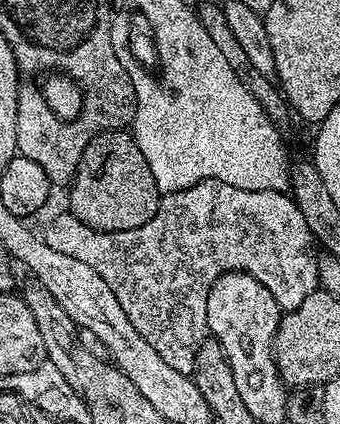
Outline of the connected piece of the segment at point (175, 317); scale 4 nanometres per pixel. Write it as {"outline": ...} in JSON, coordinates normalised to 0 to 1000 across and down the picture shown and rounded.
{"outline":[[[594,425],[544,448],[488,455],[471,469],[462,505],[450,505],[450,514],[438,524],[426,524],[426,533],[403,533],[403,542],[288,547],[250,533],[250,524],[212,509],[206,498],[185,495],[176,509],[162,509],[141,524],[138,547],[124,550],[124,561],[135,575],[156,580],[156,590],[179,590],[179,599],[203,599],[203,608],[229,608],[259,627],[274,627],[274,637],[285,637],[285,646],[297,646],[297,656],[309,656],[309,665],[321,665],[321,684],[332,684],[332,693],[344,693],[344,712],[356,712],[368,741],[379,741],[379,759],[391,759],[391,769],[403,769],[403,788],[415,788],[415,797],[426,797],[426,807],[438,807],[438,816],[450,816],[450,825],[462,825],[462,835],[474,835],[474,844],[485,844],[485,854],[497,854],[497,863],[509,863],[509,873],[532,873],[532,882],[547,887],[562,887],[571,880],[579,825],[603,809],[603,795],[612,790],[615,684],[626,675],[626,665],[638,665],[638,656],[656,642],[729,642],[744,656],[756,656],[756,665],[768,665],[779,675],[779,684],[791,684],[791,693],[803,693],[803,703],[818,712],[832,736],[859,736],[874,722],[885,722],[885,712],[897,712],[897,703],[909,703],[909,693],[921,693],[938,679],[938,604],[932,594],[924,594],[932,575],[915,554],[909,533],[900,531],[894,507],[885,505],[885,495],[876,493],[868,474],[844,453],[709,448],[697,439],[674,439],[674,429]]]}

